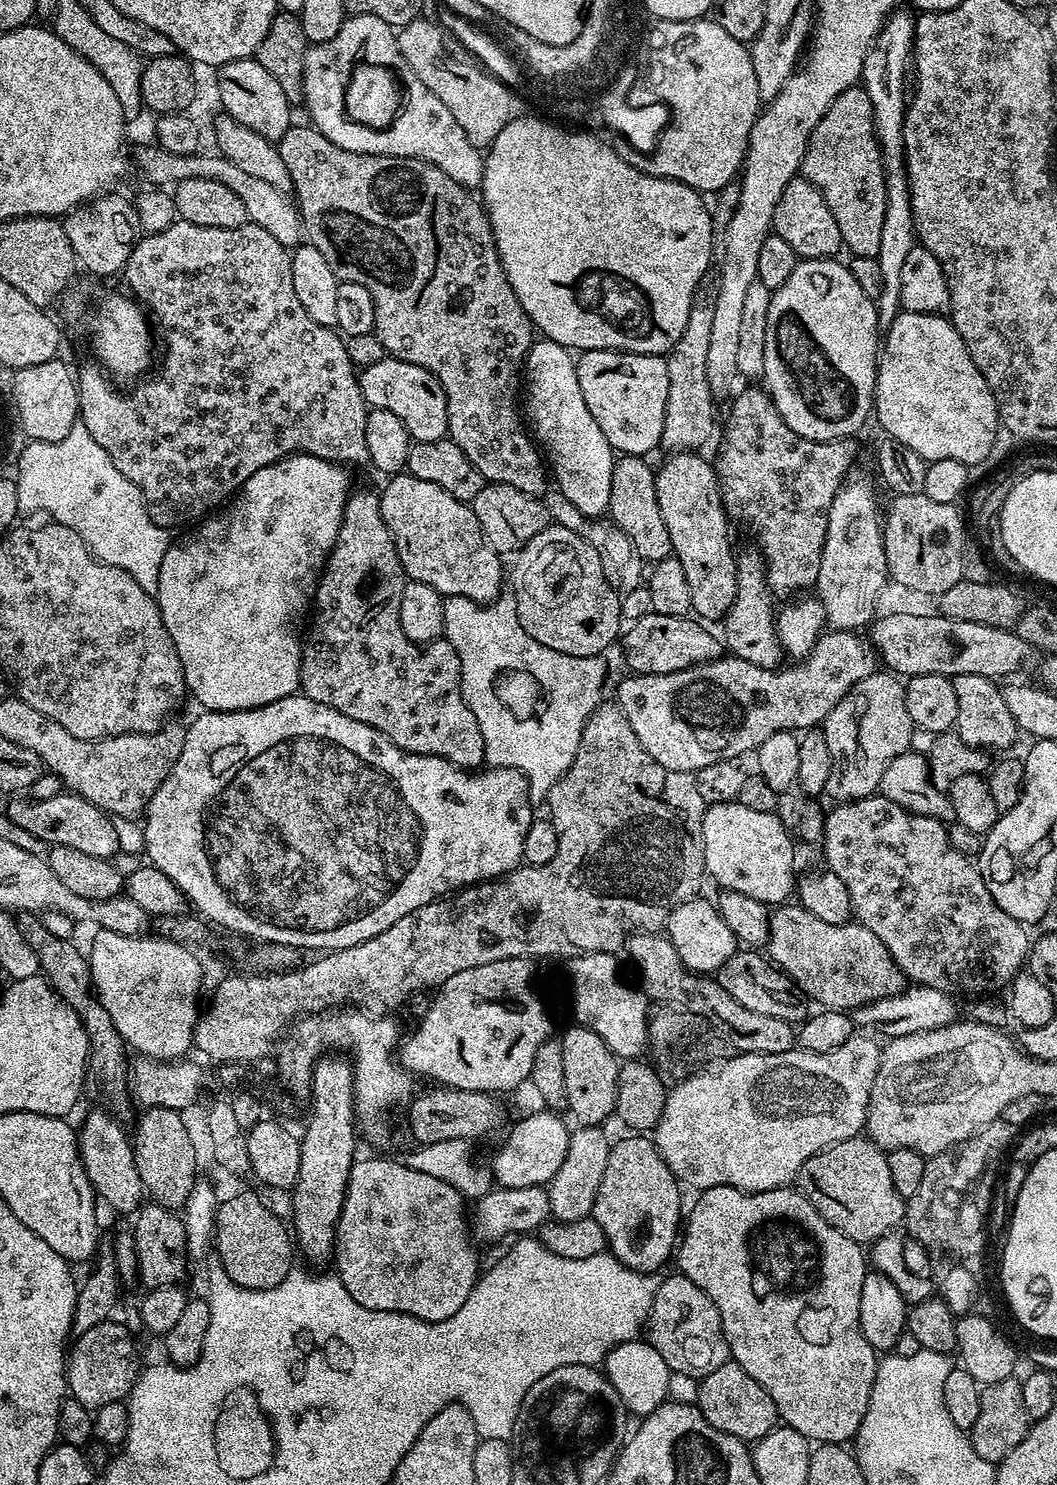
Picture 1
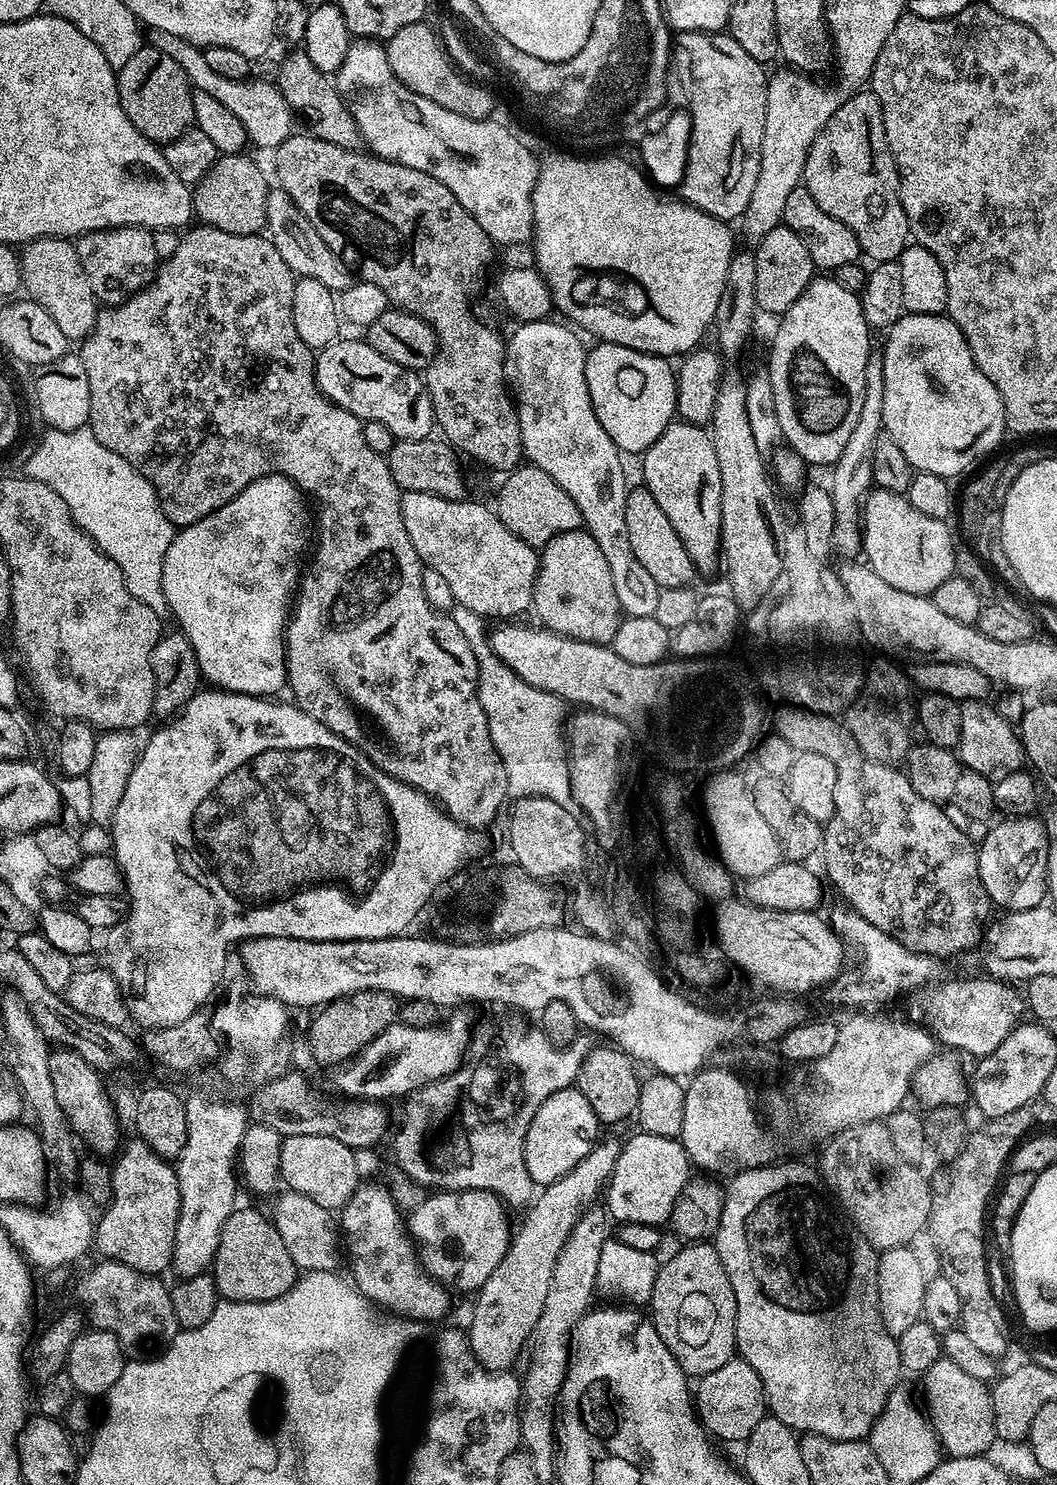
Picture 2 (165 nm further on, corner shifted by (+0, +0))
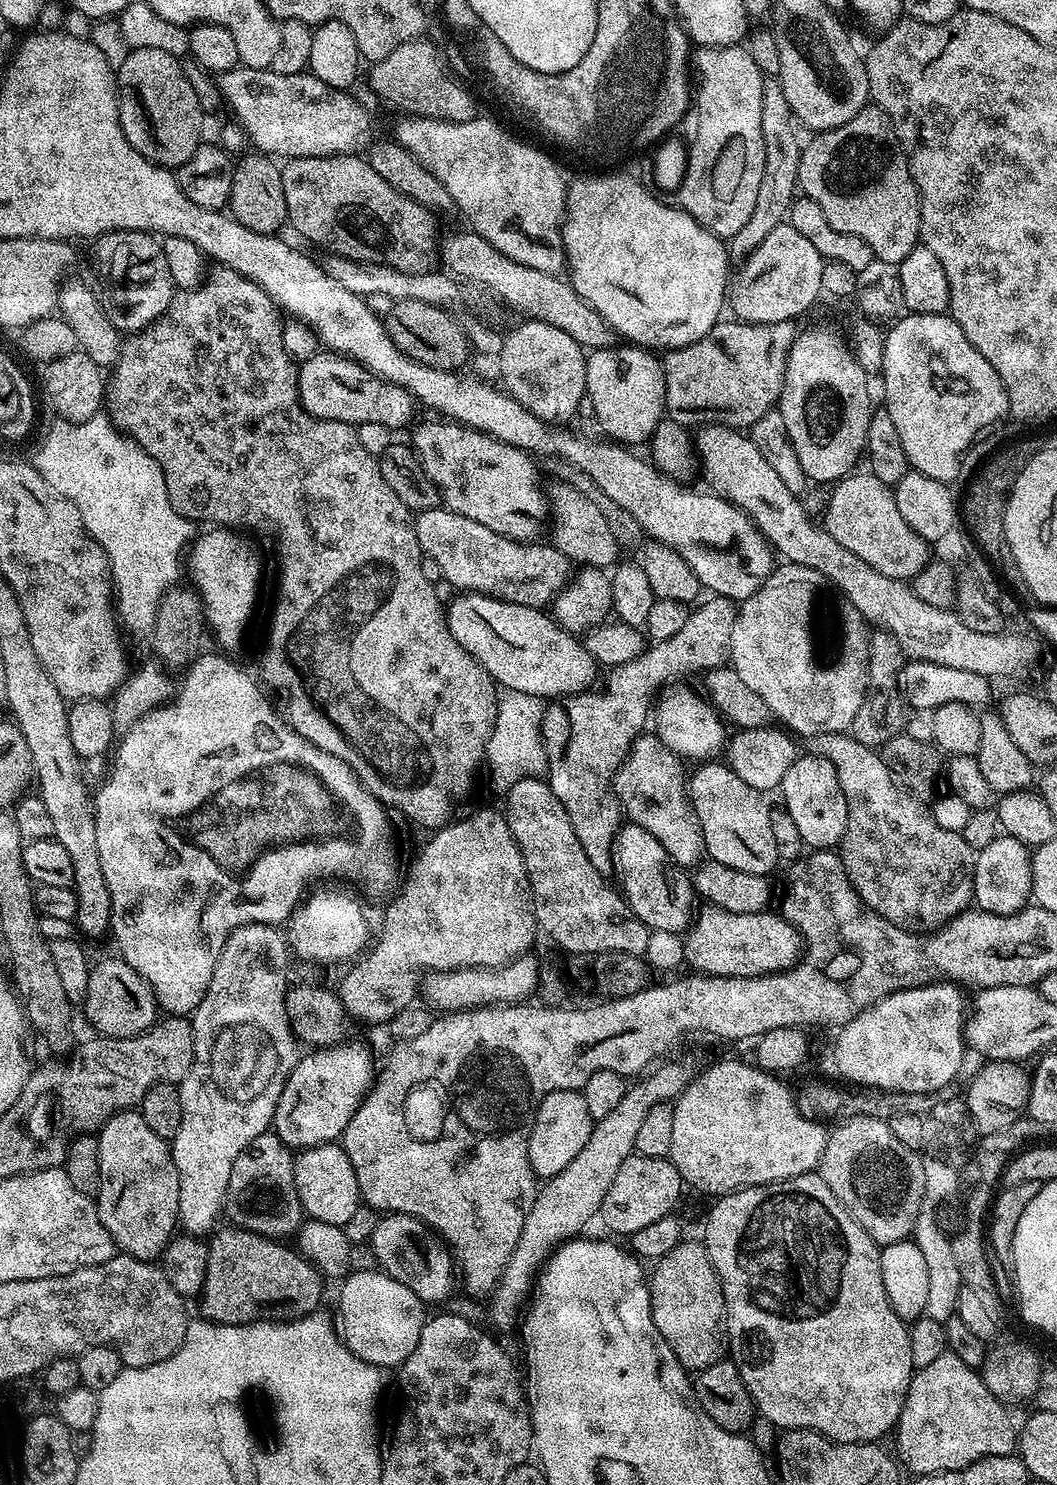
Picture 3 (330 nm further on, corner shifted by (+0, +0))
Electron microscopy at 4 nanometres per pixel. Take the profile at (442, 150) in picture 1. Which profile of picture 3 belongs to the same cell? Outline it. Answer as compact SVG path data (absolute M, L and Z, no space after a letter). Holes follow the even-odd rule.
M413 116L404 118L400 124L400 136L398 143L408 151L414 153L417 160L423 162L426 167L446 186L446 190L450 190L450 198L454 198L456 203L456 212L464 215L469 220L471 231L477 232L482 238L486 238L486 242L490 242L490 246L494 246L494 250L502 250L502 254L506 254L506 258L514 258L514 262L522 262L522 266L530 266L533 270L542 272L553 272L560 274L565 271L566 257L564 255L564 234L562 225L566 219L566 205L568 203L568 184L564 176L560 173L560 168L543 152L540 148L535 148L532 144L523 144L516 136L511 136L508 132L503 132L498 125L492 120L480 120L481 118L473 118L466 122L458 122L451 124L449 120L430 120L423 116Z

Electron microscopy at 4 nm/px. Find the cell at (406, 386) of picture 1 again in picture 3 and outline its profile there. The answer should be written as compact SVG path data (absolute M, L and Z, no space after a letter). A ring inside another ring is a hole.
M317 350L310 359L299 365L296 385L300 391L300 405L319 420L337 420L353 426L362 422L382 422L382 426L399 430L411 418L412 408L414 409L412 396L406 390L386 382L381 376L375 376L361 364L349 360L347 356L338 356L327 350Z

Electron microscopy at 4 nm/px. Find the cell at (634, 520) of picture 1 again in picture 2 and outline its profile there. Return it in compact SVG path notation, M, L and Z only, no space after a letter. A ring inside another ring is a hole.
M638 486L636 489L633 487L626 498L626 534L630 542L630 550L634 550L634 558L642 562L643 568L650 574L650 578L654 578L654 582L660 589L686 588L693 583L692 579L697 579L698 573L682 544L682 539L671 526L661 507L655 502L654 495L645 486Z

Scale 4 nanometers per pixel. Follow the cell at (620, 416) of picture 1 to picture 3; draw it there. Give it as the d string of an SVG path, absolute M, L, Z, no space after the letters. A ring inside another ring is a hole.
M617 346L595 349L587 357L586 393L587 403L592 403L592 412L600 423L605 437L625 446L637 446L651 441L655 428L666 416L664 399L666 382L664 365L656 360L651 351L639 346Z

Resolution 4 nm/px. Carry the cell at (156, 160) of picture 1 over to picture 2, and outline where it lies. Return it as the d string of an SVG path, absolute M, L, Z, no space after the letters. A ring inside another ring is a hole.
M272 190L268 194L268 223L267 231L275 244L278 254L282 254L282 262L290 266L297 277L314 278L314 282L322 282L334 294L345 292L354 282L353 269L340 257L336 248L326 246L322 242L322 234L314 230L314 226L306 218L306 214L282 190Z

